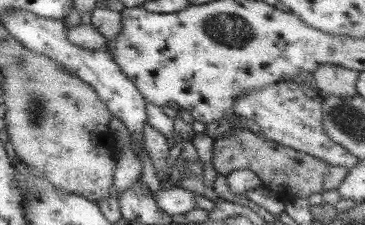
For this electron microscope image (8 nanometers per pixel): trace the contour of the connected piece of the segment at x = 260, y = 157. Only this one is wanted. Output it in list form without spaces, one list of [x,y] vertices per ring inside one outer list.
[[[247,128],[235,129],[231,133],[226,130],[217,137],[213,141],[211,161],[216,174],[226,177],[234,170],[248,169],[258,176],[268,191],[272,190],[273,193],[284,195],[288,199],[304,199],[313,193],[322,194],[325,191],[337,190],[348,175],[346,167],[326,164],[262,136],[258,137]]]

